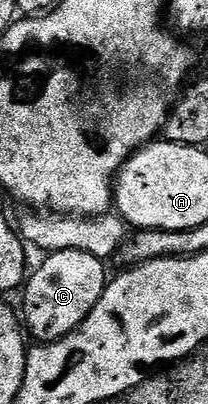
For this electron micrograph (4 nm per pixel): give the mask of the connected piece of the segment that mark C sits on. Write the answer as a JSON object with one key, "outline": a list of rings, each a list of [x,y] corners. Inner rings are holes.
{"outline":[[[55,251],[46,253],[41,262],[41,267],[37,271],[28,275],[24,283],[25,290],[25,314],[23,310],[23,322],[27,327],[28,333],[33,334],[38,343],[57,342],[63,336],[75,332],[87,320],[87,316],[99,304],[105,287],[107,277],[105,278],[106,263],[102,259],[96,258],[91,252],[85,251]]]}

